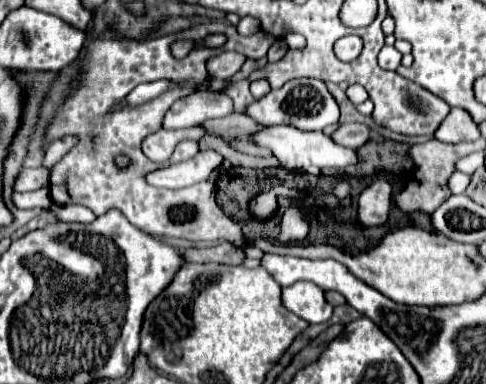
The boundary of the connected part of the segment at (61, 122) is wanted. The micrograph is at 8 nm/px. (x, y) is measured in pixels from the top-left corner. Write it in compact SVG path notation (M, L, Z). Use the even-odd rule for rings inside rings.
M202 23L190 29L177 33L164 34L158 39L136 43L136 41L112 41L112 39L96 39L90 41L86 47L86 55L78 61L78 75L74 77L74 91L68 93L62 107L50 121L44 131L44 145L50 145L56 139L66 135L78 137L78 143L52 167L50 173L50 197L56 205L84 205L94 211L96 217L108 213L110 209L118 209L132 225L162 237L180 237L188 241L230 241L234 245L246 245L240 225L218 209L216 202L216 189L212 181L196 183L186 189L160 189L146 183L146 173L168 167L180 161L188 161L198 153L198 141L180 141L172 153L172 157L164 163L154 163L142 153L144 137L162 129L165 113L179 98L192 93L210 77L206 69L206 61L216 57L224 51L238 51L246 57L264 57L268 47L276 39L264 31L258 31L250 37L242 37L234 25L230 23ZM214 29L224 29L228 41L220 49L198 49L190 53L186 59L174 59L170 53L171 42L177 40L190 40L196 43L204 39ZM158 79L168 79L174 83L172 89L162 93L160 97L146 101L138 107L120 107L126 95L140 83L150 83ZM126 153L132 159L128 169L118 169L114 157ZM186 207L192 209L192 221L174 221L172 209Z

